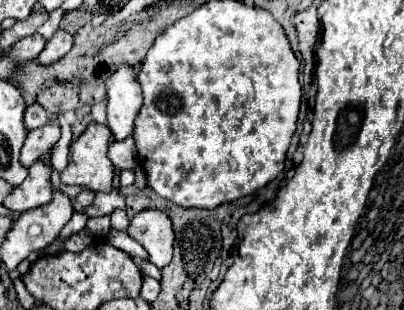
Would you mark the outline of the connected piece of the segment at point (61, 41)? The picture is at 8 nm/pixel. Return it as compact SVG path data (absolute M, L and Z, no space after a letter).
M59 29L59 31L53 35L53 39L47 41L45 49L41 51L41 55L39 55L37 59L39 59L39 63L43 63L43 65L55 63L55 61L61 59L63 55L67 55L67 53L71 51L71 47L73 47L73 35L67 33L67 31L63 31L63 29Z

